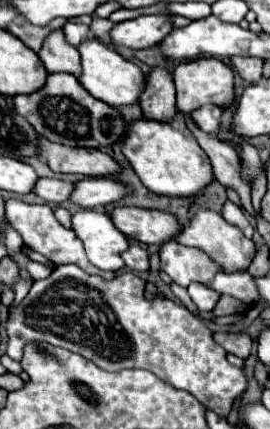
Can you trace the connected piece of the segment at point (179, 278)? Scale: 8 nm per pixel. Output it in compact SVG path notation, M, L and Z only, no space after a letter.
M166 241L160 249L160 269L172 277L174 283L188 287L190 283L210 283L212 277L224 269L212 261L202 249L184 247L176 241Z

